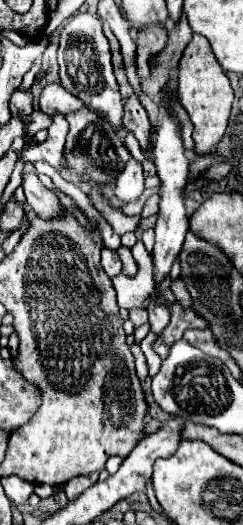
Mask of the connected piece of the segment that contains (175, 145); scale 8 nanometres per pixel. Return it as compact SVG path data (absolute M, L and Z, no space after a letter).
M168 110L162 112L158 130L154 134L154 166L158 170L160 178L160 212L158 212L158 222L156 222L156 246L152 252L154 260L154 280L160 282L172 268L174 258L178 256L184 236L188 232L188 216L186 216L186 186L188 186L188 176L190 176L190 160L186 158L186 148L182 144L182 132L180 132L180 122L176 116Z

